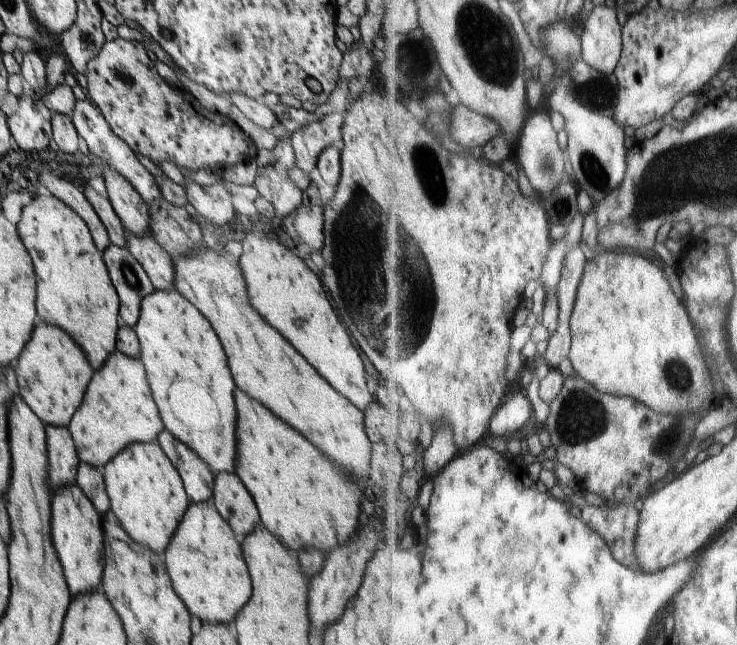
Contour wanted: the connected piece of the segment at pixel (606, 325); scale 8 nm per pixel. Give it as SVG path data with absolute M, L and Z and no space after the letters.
M600 247L596 250L597 255L588 260L586 266L586 276L582 280L580 292L578 292L578 302L576 310L572 318L572 334L574 334L574 344L570 353L570 360L578 377L588 380L595 384L600 390L605 393L612 393L620 396L634 396L638 400L648 403L654 410L666 414L681 414L683 411L696 409L702 412L712 404L712 397L716 398L716 392L719 391L719 386L714 382L714 374L712 374L712 366L708 362L708 356L704 352L704 345L700 340L700 331L696 328L688 306L684 304L684 300L674 292L672 280L668 278L668 274L650 258L641 256L640 254L632 254L632 252L616 252L614 250Z

